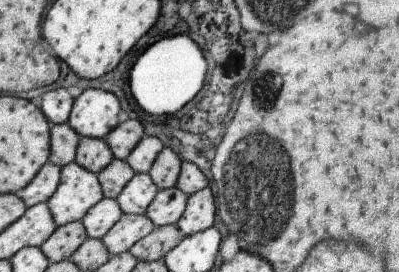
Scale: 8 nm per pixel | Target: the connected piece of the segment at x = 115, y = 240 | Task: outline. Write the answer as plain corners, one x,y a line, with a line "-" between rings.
122,214
119,220
100,238
111,255
127,251
140,238
154,229
153,223
145,215

